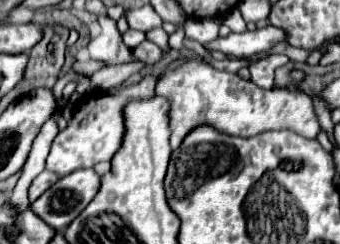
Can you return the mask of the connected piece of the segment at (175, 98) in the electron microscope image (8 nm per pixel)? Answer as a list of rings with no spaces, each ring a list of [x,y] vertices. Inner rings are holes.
[[[185,61],[179,69],[161,75],[155,93],[169,99],[171,105],[169,129],[173,149],[177,149],[183,137],[201,123],[211,123],[219,131],[239,137],[253,137],[269,129],[291,129],[303,137],[315,139],[321,129],[307,93],[291,93],[285,89],[267,91],[253,81],[245,81],[227,71],[217,71],[215,67],[197,61]]]

